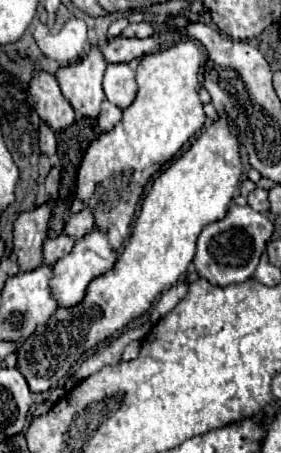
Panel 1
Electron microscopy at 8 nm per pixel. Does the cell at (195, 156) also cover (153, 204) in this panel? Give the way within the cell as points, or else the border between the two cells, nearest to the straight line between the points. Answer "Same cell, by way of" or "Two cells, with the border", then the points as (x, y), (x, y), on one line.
Same cell, by way of (174, 171)

